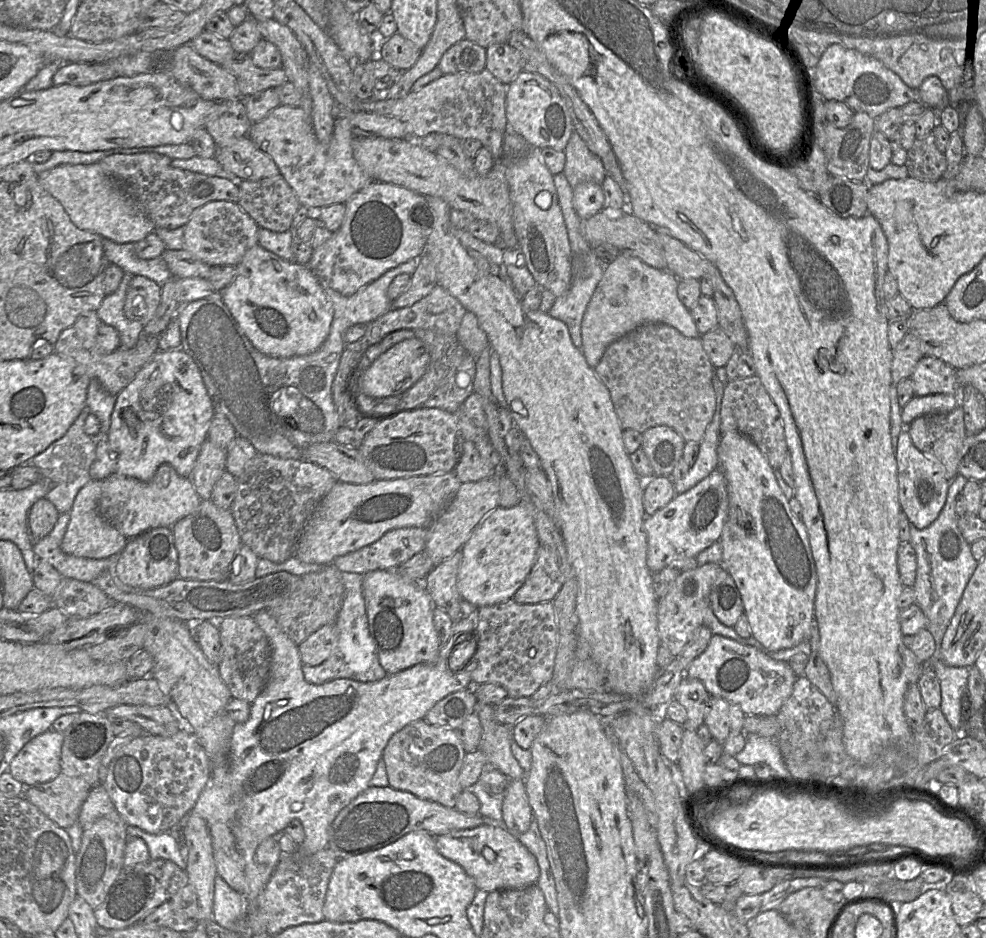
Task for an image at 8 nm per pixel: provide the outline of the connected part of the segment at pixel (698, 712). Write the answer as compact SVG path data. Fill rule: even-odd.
M684 676L674 699L686 709L687 720L682 725L685 730L696 731L704 723L710 698L711 695L700 680Z

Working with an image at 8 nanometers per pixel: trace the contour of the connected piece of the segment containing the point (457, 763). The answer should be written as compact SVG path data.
M423 719L410 723L395 733L384 748L382 758L391 788L455 808L463 791L459 773L465 755L462 742L454 729L434 726Z

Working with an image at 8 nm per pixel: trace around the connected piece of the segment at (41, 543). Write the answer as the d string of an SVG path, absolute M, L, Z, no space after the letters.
M69 512L60 514L52 531L48 535L40 540L33 540L33 550L39 560L44 560L50 564L56 564L58 562L62 562L62 560L65 560L66 558L75 560L88 559L68 555L61 550L61 543L67 530L69 521Z

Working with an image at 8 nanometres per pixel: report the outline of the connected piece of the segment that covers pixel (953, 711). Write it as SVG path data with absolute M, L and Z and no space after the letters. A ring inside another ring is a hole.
M937 654L929 661L922 663L932 667L940 681L940 709L954 730L961 726L962 696L966 691L969 668L949 666L937 659Z

